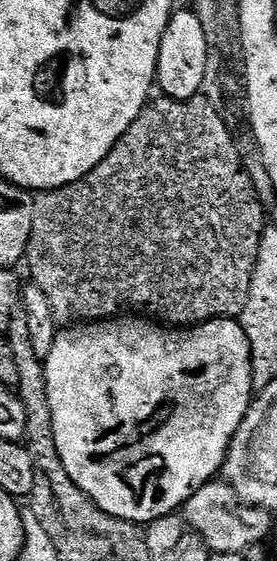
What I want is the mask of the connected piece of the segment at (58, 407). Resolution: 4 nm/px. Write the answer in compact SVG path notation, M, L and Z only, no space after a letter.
M117 316L98 322L72 324L57 329L50 356L44 362L44 371L50 412L54 416L54 444L58 444L58 456L62 456L66 472L70 472L70 480L74 480L74 484L78 484L78 488L82 488L82 492L86 492L86 496L98 504L98 508L137 524L147 524L177 513L198 488L221 473L232 437L238 432L254 397L250 340L243 325L230 318L215 318L213 322L201 322L199 326L191 328L169 328L144 316Z

